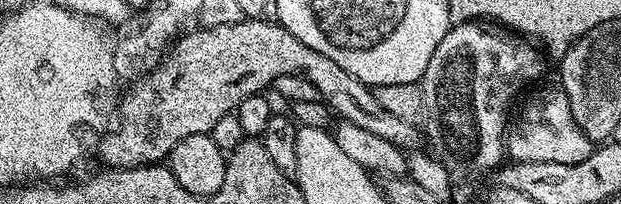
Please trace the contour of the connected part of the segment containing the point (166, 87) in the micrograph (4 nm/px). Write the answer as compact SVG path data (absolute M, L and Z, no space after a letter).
M244 19L235 25L215 25L196 30L182 34L161 62L140 81L134 82L130 86L134 86L130 91L128 88L124 92L119 103L115 126L100 136L101 159L105 162L102 164L106 168L147 167L168 160L171 149L175 149L175 145L179 145L183 137L210 134L215 121L234 114L237 107L243 105L243 101L247 101L247 97L262 94L266 89L272 88L276 79L284 75L305 75L307 81L311 81L311 85L319 89L325 106L338 120L346 119L351 121L351 125L359 125L379 137L387 137L387 141L402 149L413 149L418 146L418 128L407 125L407 121L402 121L399 117L392 116L387 109L383 109L383 105L379 105L374 88L351 77L345 69L339 69L339 65L335 65L335 61L331 61L329 57L323 57L323 53L315 53L315 49L303 45L303 41L299 41L280 23Z

